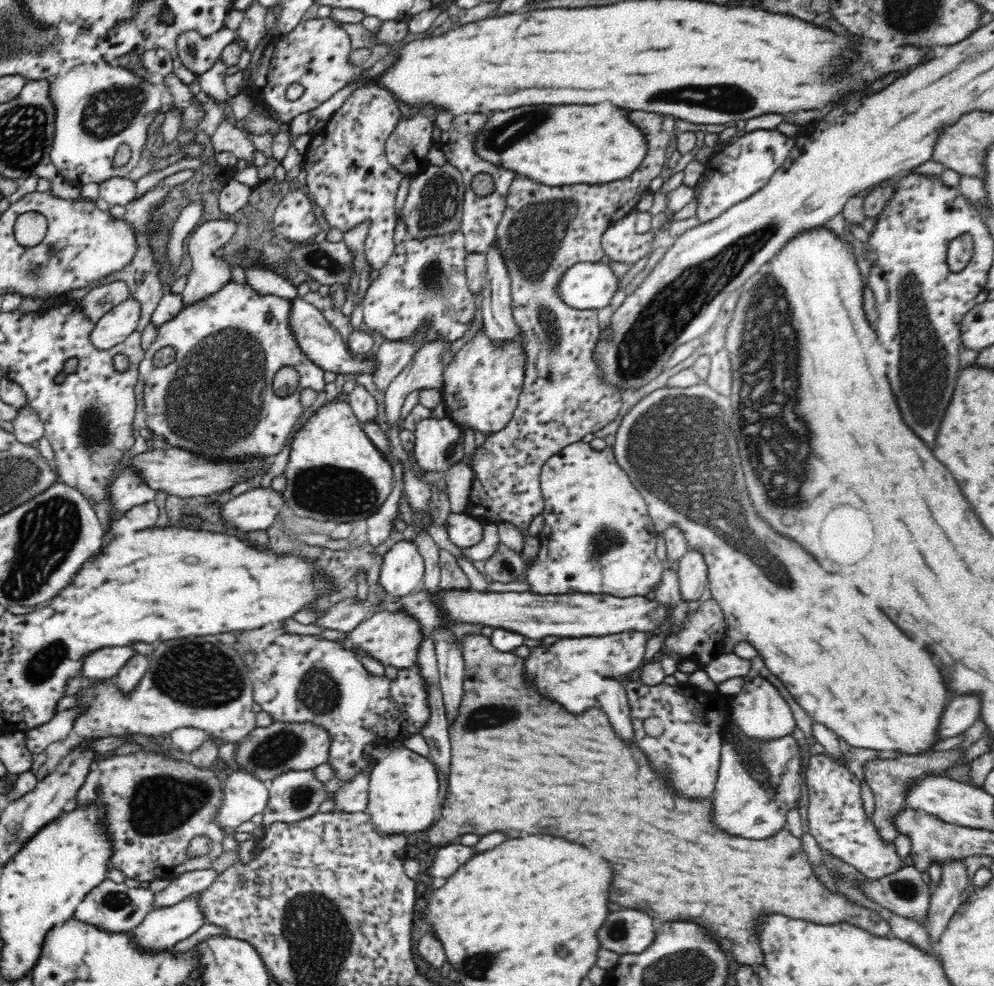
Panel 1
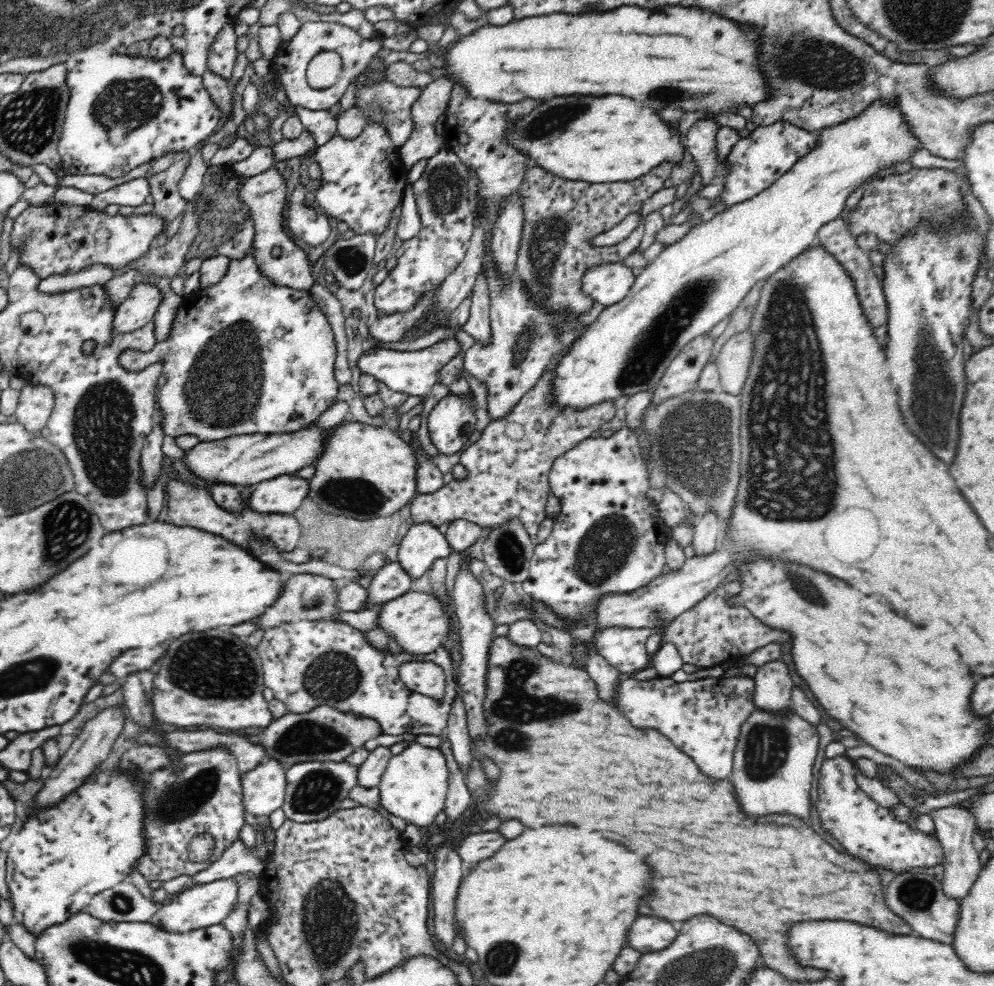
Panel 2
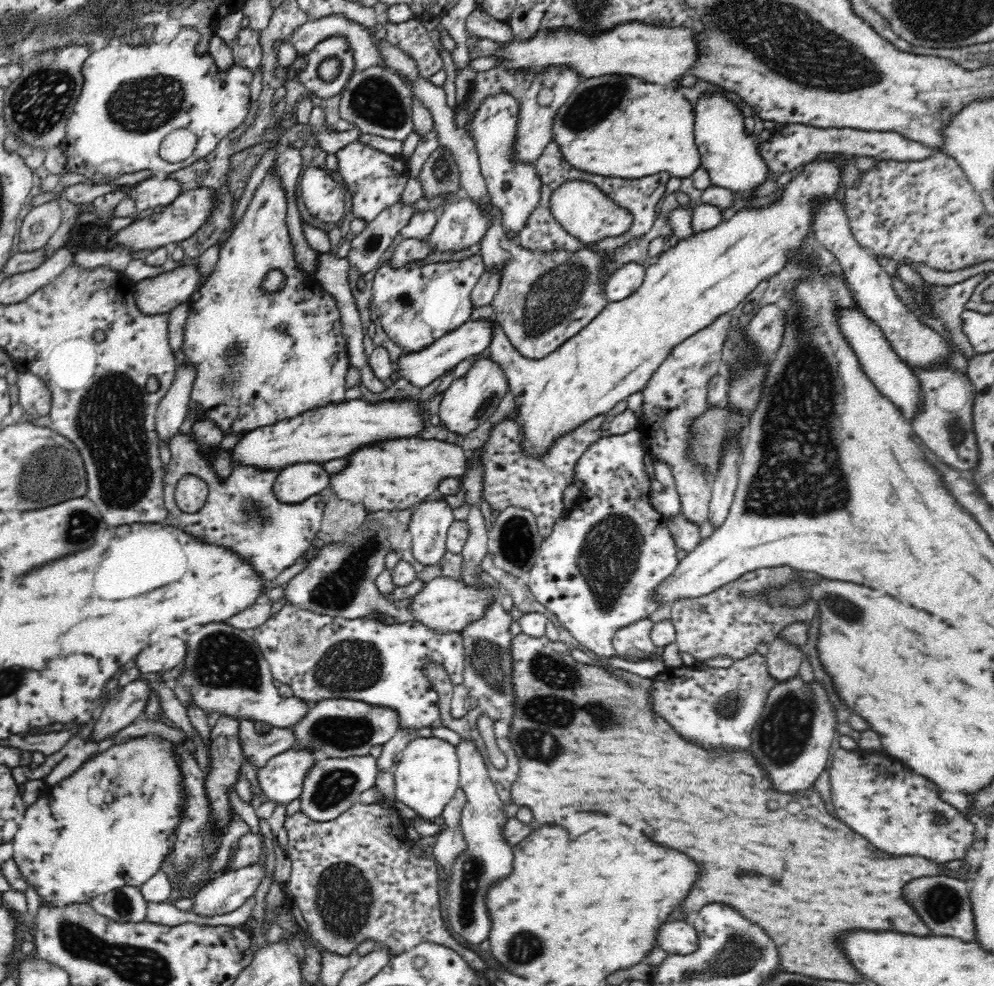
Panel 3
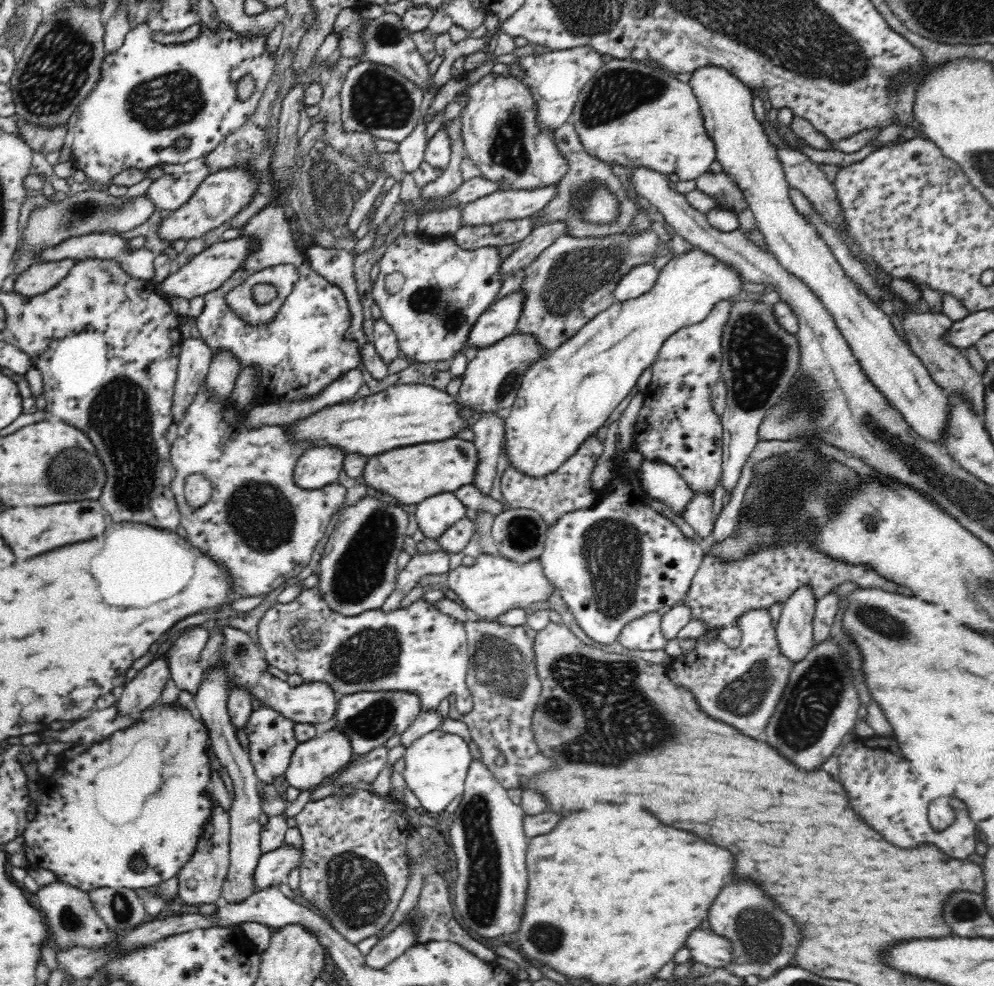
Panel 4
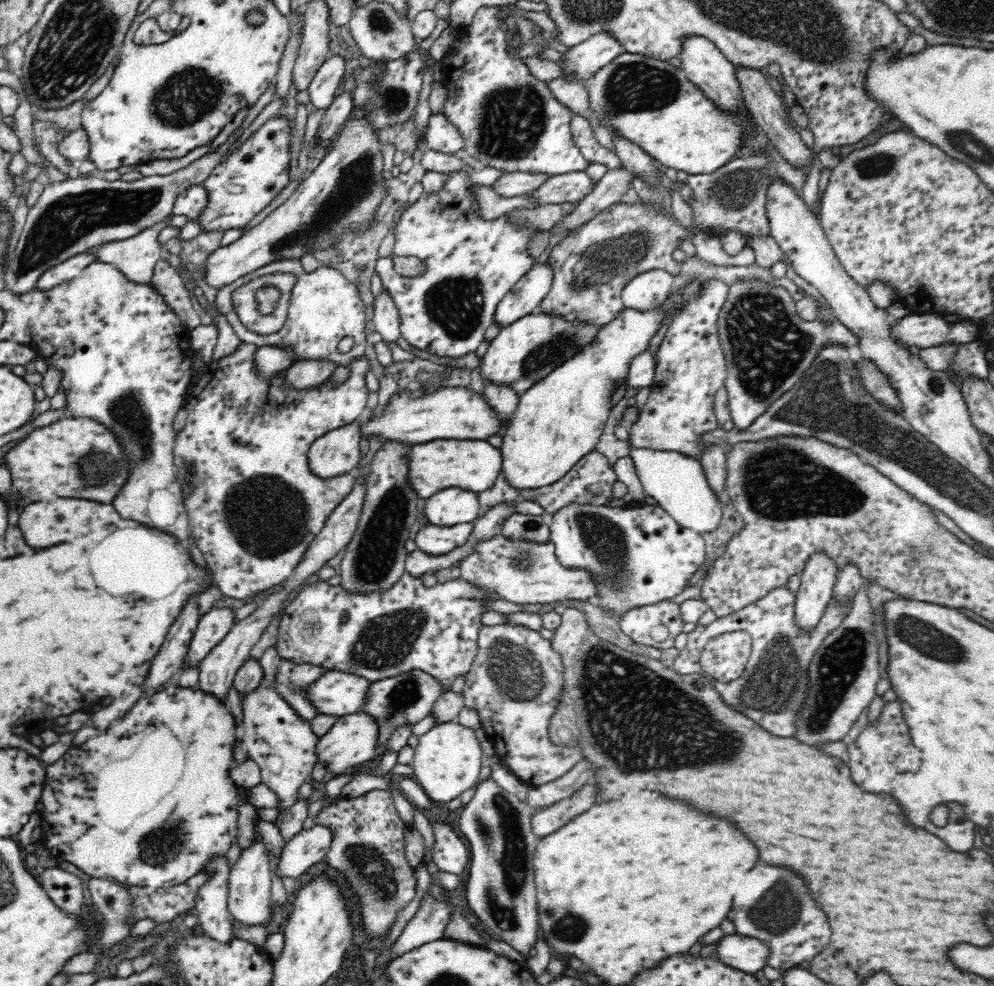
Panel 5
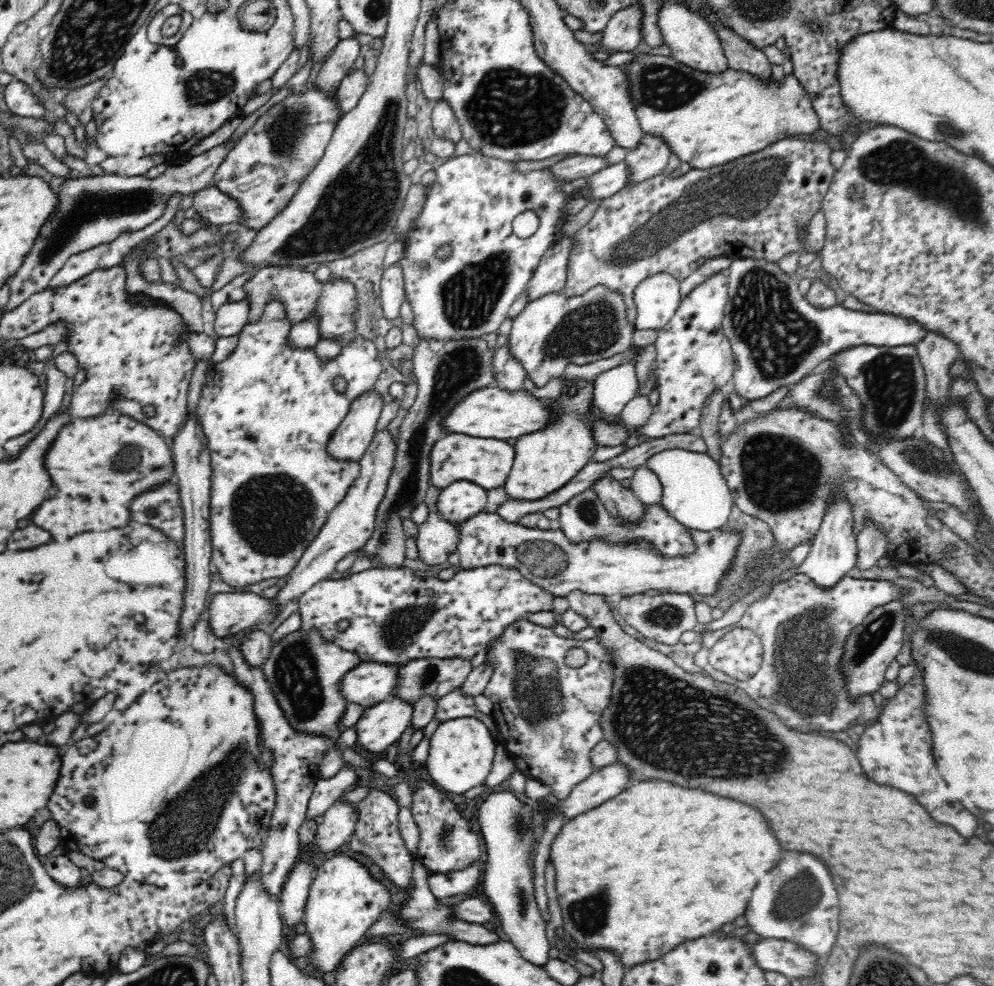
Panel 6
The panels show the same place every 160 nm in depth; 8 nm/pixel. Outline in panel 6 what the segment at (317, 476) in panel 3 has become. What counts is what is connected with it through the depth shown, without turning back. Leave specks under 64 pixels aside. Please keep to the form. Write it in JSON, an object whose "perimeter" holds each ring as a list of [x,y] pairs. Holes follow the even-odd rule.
{"perimeter":[[[371,391],[359,396],[327,443],[327,454],[336,461],[359,462],[366,454],[382,412],[380,393]]]}

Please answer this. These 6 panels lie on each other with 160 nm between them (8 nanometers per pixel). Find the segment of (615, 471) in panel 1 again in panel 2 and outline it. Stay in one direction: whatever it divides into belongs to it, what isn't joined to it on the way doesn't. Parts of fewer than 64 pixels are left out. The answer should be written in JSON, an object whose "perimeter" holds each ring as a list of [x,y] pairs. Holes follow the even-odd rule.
{"perimeter":[[[630,428],[616,431],[610,438],[592,437],[581,441],[553,463],[547,478],[550,494],[560,501],[562,510],[554,518],[550,536],[535,545],[523,590],[530,598],[547,604],[558,616],[575,622],[572,635],[584,642],[600,631],[594,627],[592,612],[602,594],[632,593],[661,576],[666,564],[664,546],[669,526],[660,518],[657,505],[646,495],[651,485],[641,458],[639,438]]]}

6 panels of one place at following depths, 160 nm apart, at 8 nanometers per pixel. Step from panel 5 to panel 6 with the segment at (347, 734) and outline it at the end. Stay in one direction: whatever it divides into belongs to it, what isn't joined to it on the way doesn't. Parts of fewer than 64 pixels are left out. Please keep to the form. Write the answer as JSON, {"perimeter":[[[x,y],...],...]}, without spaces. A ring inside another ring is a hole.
{"perimeter":[[[400,699],[380,701],[366,708],[352,727],[356,733],[354,748],[368,754],[386,750],[390,744],[397,742],[400,734],[408,728],[412,710],[412,705]]]}

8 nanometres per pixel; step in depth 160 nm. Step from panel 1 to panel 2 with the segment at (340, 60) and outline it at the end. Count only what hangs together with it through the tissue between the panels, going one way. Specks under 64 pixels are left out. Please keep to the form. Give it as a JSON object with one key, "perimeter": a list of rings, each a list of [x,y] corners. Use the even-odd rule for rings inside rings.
{"perimeter":[[[304,22],[298,33],[288,41],[284,40],[271,58],[269,63],[273,74],[272,82],[278,83],[284,90],[291,106],[311,111],[329,111],[332,106],[339,104],[346,88],[368,68],[382,46],[383,38],[365,40],[348,26],[336,22]],[[324,51],[334,51],[340,55],[342,70],[330,88],[312,88],[307,81],[307,66],[316,54]]]}

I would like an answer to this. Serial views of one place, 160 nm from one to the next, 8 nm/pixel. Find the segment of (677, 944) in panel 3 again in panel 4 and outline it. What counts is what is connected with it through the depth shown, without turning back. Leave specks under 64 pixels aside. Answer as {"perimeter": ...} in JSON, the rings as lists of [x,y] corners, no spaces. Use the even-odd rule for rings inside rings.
{"perimeter":[[[696,928],[685,941],[691,959],[708,967],[720,968],[733,962],[731,945],[726,938],[717,936],[710,929]]]}

